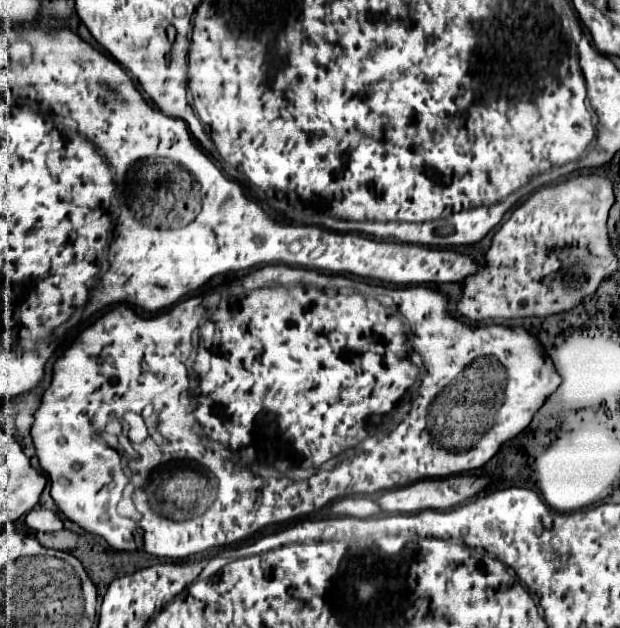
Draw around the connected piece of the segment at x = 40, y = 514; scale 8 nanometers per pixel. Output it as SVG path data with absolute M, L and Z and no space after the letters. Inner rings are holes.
M46 508L28 512L26 524L28 524L32 530L38 530L38 532L58 532L58 530L62 530L60 518L58 518L52 510L46 510Z

